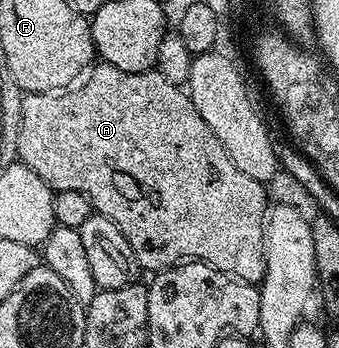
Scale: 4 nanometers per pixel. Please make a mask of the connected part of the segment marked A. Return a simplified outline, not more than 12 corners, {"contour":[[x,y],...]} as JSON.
{"contour":[[24,94],[17,159],[136,264],[262,284],[268,188],[190,94]]}

